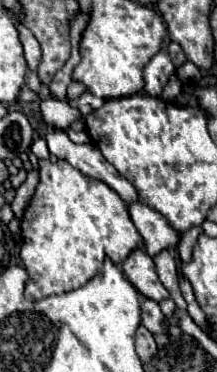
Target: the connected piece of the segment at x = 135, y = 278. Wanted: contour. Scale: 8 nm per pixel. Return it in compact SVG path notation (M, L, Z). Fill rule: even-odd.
M137 248L133 250L121 264L127 280L147 298L155 298L157 302L169 298L169 292L163 288L163 284L159 282L157 278L157 272L155 272L155 264L153 264L153 258Z

